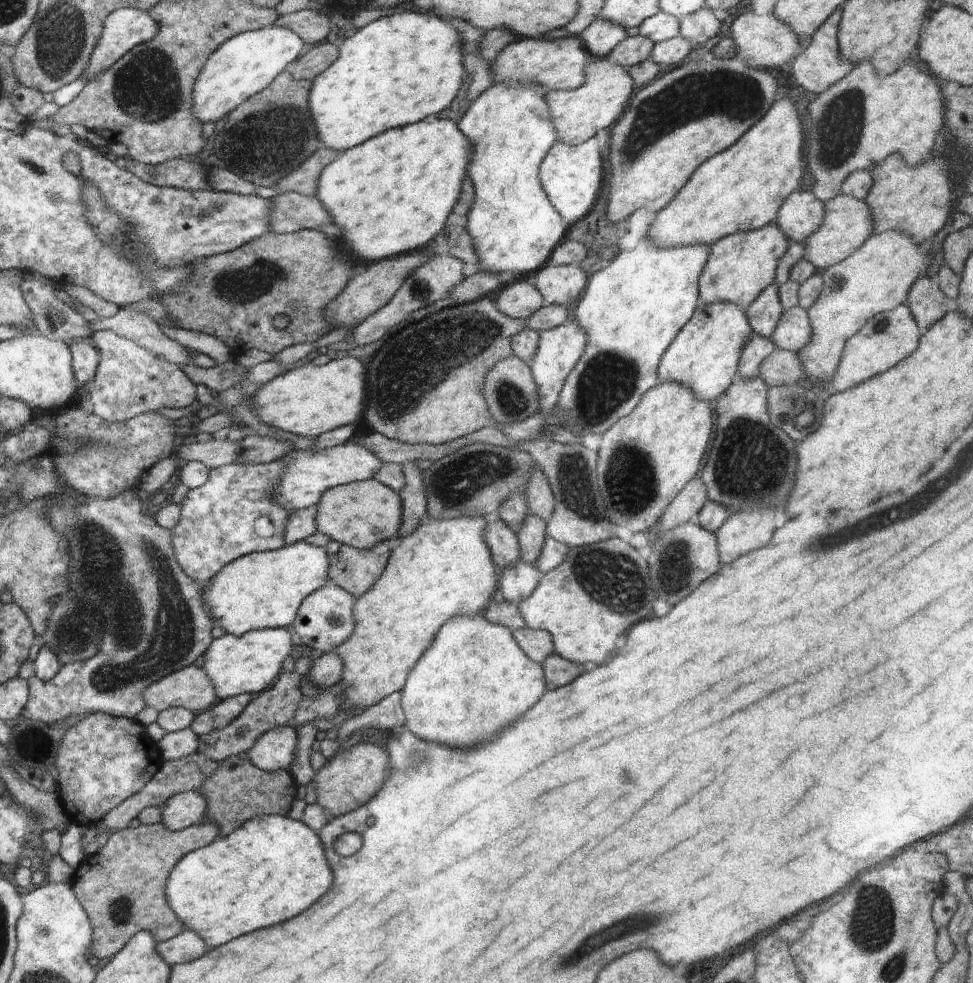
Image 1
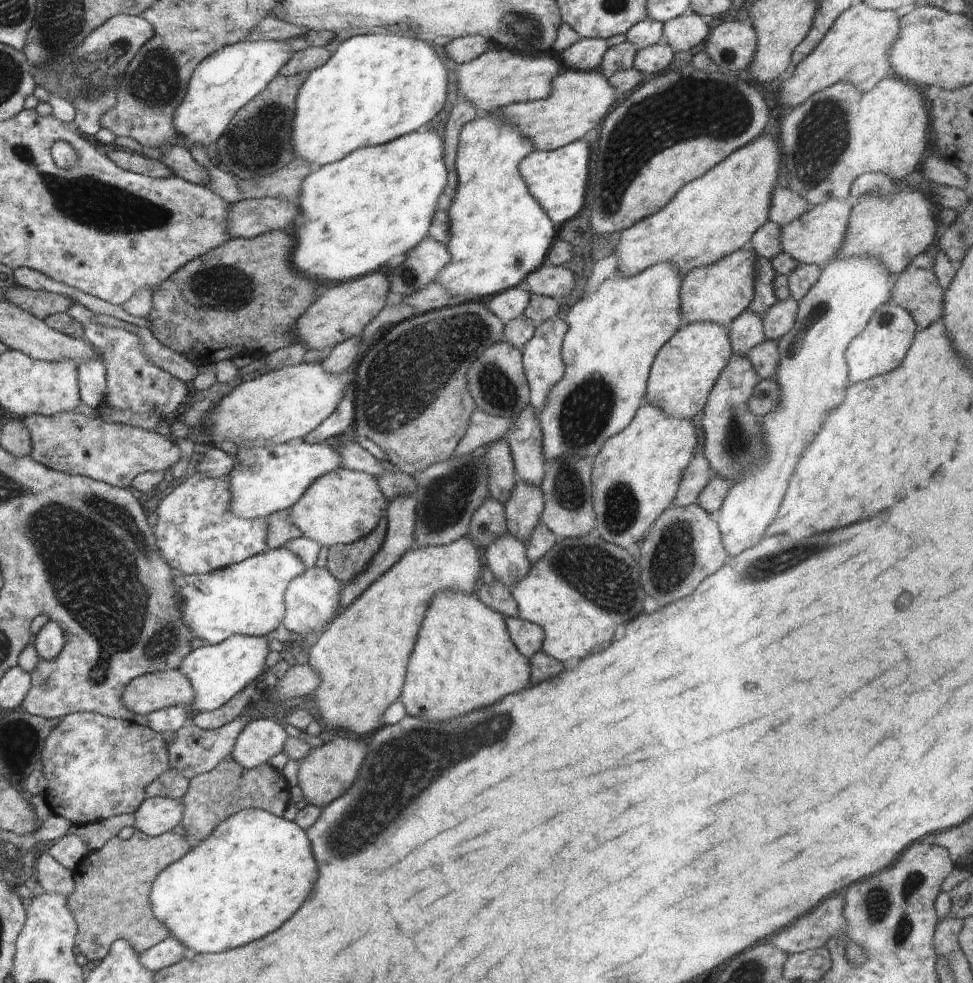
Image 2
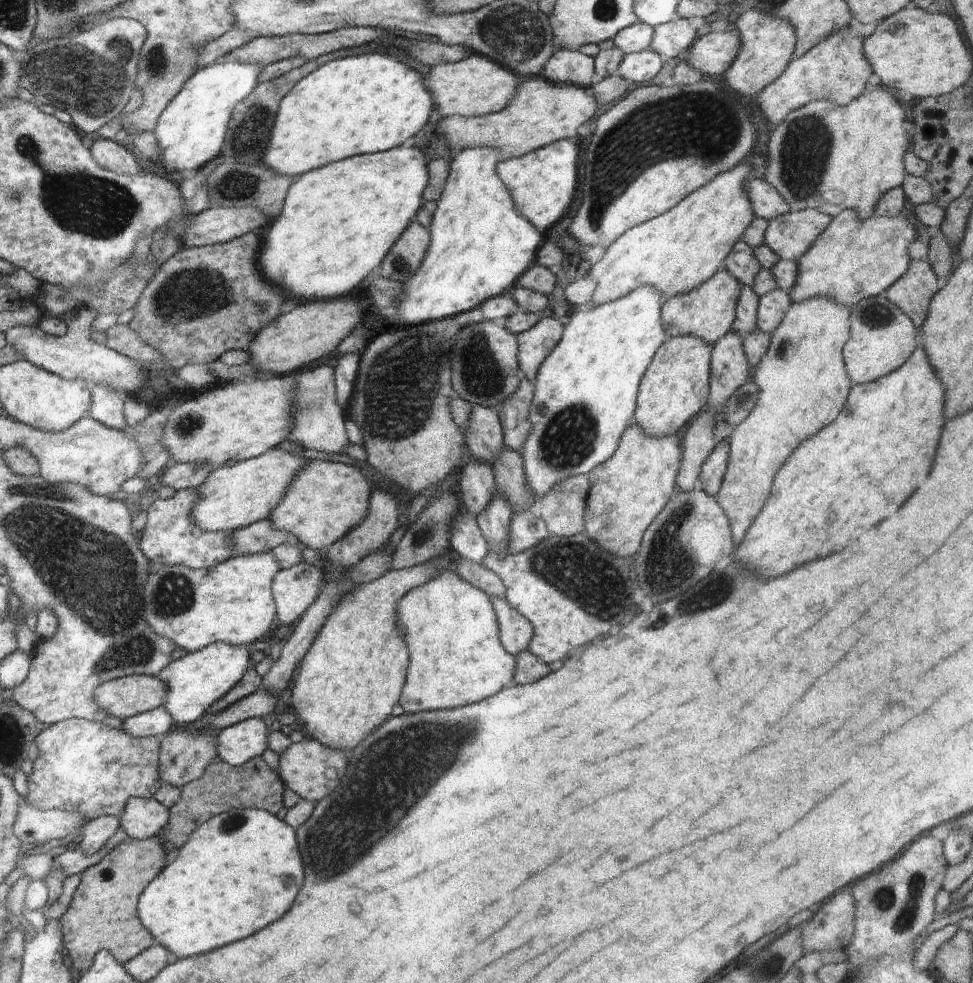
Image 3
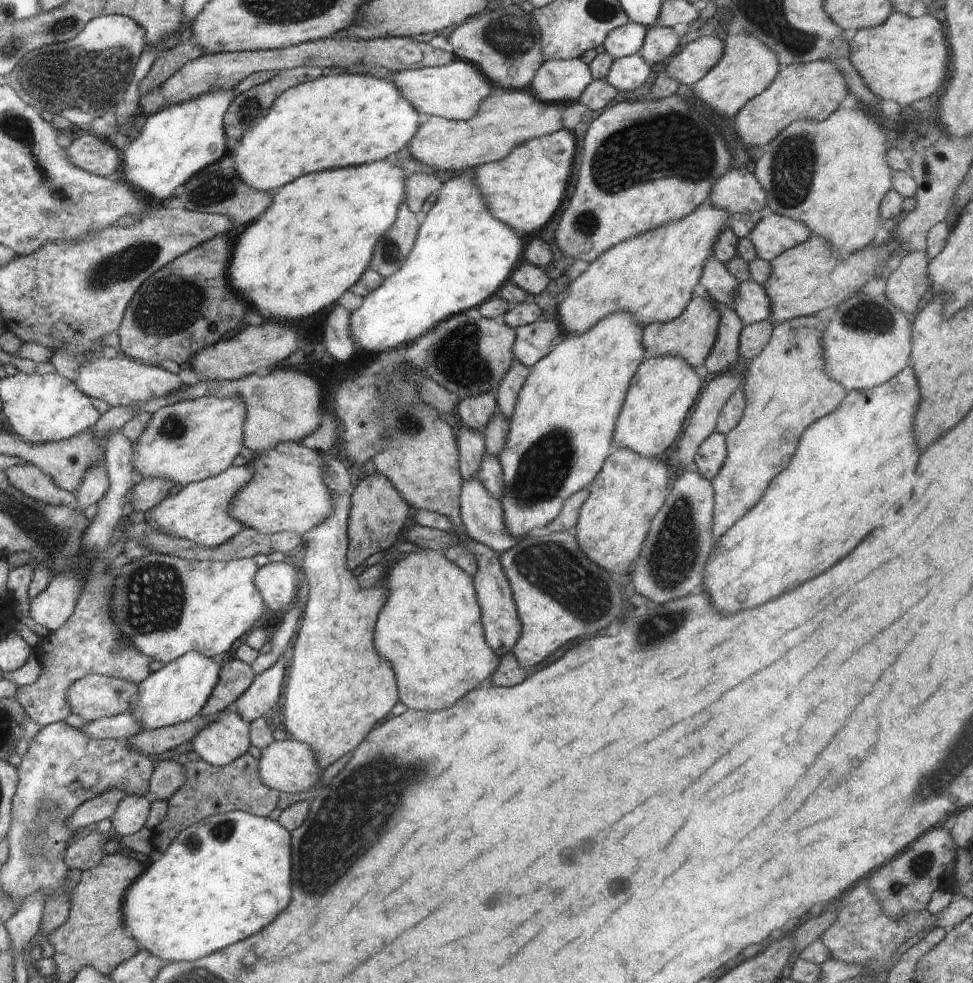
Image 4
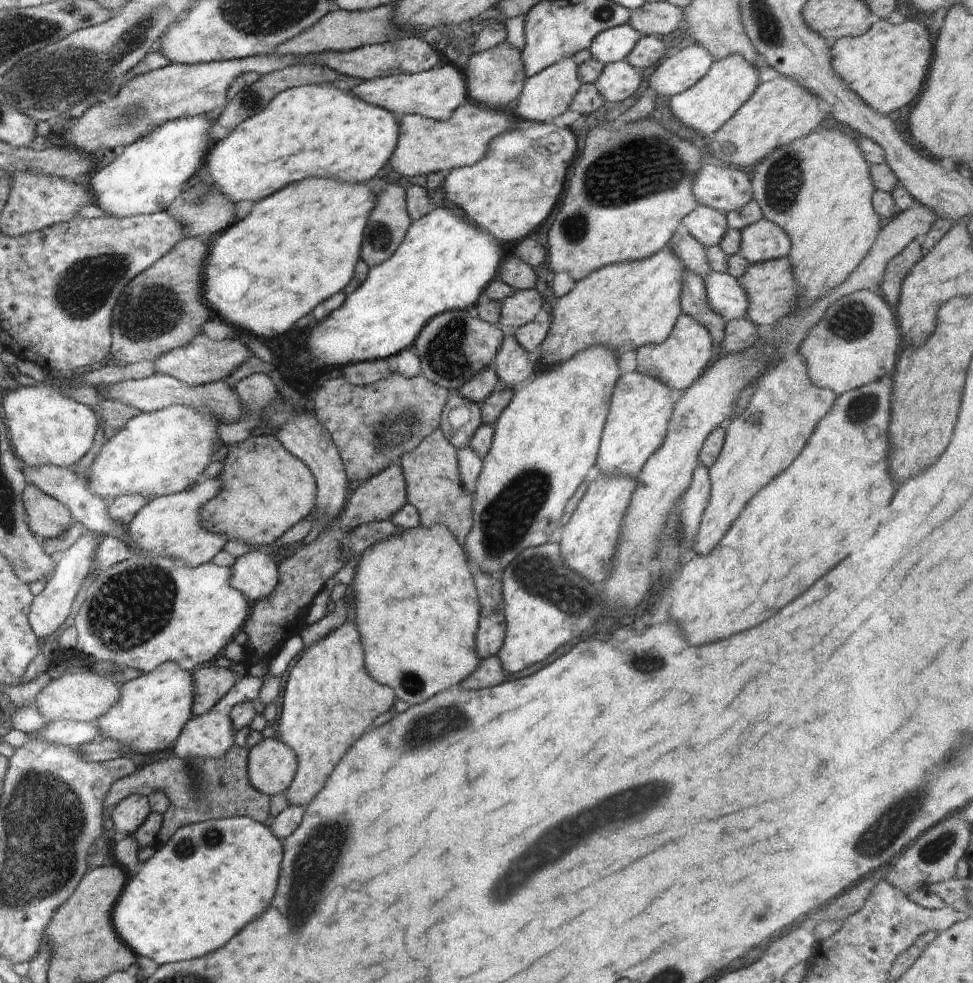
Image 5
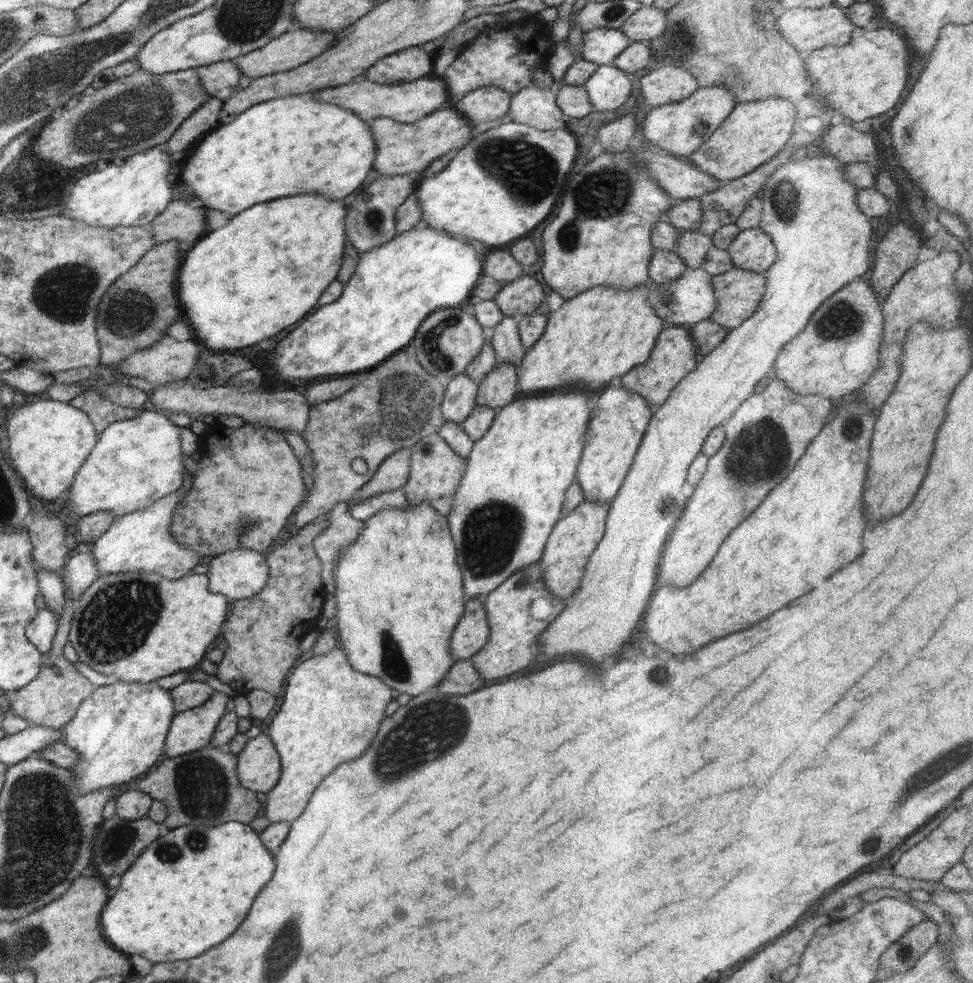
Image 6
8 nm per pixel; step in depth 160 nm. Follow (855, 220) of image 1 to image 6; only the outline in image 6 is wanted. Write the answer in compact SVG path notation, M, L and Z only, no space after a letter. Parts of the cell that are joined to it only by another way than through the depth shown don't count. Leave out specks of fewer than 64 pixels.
M760 228L740 231L727 248L734 267L764 274L774 264L777 250Z

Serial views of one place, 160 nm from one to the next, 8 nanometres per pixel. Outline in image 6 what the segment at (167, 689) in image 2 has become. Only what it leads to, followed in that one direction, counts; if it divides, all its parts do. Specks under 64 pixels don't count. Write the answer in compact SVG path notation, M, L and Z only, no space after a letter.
M52 644L51 649L43 655L42 670L36 678L11 696L11 710L31 725L58 730L74 719L83 700L94 693L96 688L75 669L67 657L62 656L62 648Z

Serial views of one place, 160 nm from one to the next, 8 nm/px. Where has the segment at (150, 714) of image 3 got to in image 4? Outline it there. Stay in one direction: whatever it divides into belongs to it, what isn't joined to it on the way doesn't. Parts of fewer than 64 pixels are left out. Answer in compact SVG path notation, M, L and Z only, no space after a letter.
M122 713L113 717L94 719L80 729L93 739L127 739L141 729L131 714Z

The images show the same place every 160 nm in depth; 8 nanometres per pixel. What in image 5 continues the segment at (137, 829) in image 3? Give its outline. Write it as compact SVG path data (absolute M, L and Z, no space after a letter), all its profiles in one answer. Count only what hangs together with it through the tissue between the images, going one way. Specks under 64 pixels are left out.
M130 795L126 799L121 800L114 808L108 812L111 814L113 820L113 828L118 831L118 837L132 834L151 813L149 800L142 795Z

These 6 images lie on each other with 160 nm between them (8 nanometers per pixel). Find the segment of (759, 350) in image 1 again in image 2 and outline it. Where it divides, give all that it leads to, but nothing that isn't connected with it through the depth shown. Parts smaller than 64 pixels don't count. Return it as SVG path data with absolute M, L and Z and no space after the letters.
M746 309L728 326L729 341L734 355L746 355L759 345L765 338L763 331L763 317L758 313Z

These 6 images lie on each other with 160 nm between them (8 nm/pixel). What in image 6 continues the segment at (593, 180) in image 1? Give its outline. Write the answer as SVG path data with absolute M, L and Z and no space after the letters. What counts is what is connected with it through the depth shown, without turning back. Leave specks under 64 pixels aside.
M507 123L472 137L444 170L429 177L418 178L414 192L425 224L439 233L448 233L456 240L475 244L480 250L502 248L526 237L552 212L556 200L562 197L566 176L578 154L578 143L566 129L541 131L522 123Z

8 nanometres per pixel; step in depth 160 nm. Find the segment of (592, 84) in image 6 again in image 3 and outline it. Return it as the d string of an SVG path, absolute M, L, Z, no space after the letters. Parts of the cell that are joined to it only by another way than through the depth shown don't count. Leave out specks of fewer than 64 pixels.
M650 49L639 53L626 53L616 74L630 84L644 84L660 72L663 61L657 52Z

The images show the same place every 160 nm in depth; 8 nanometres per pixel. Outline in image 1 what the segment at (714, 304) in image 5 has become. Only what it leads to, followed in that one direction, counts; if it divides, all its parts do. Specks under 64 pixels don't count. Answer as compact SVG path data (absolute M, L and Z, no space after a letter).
M799 304L786 309L771 334L776 347L797 352L811 339L807 310Z

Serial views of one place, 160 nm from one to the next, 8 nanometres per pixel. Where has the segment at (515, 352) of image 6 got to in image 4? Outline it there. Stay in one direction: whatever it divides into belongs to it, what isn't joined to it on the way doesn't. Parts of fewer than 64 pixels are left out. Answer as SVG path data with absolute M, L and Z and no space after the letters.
M514 360L507 373L502 377L496 390L497 410L508 420L516 406L516 399L530 368L518 360Z

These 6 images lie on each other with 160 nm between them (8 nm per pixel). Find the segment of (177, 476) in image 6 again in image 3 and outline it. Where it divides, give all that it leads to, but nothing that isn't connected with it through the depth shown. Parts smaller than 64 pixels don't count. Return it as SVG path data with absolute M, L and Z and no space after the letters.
M278 375L268 376L262 379L246 379L244 381L226 382L211 386L198 398L186 399L167 415L167 421L163 428L161 441L171 456L169 465L174 463L197 463L207 465L212 471L222 467L228 460L243 461L252 459L274 449L282 441L293 425L291 410L293 406L293 388L295 376Z

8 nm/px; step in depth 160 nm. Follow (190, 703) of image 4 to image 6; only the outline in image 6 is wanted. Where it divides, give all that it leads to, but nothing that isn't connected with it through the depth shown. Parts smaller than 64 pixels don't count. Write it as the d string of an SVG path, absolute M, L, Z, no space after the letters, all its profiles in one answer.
M113 679L108 684L97 687L94 693L83 700L74 719L58 729L60 742L77 753L77 763L70 769L77 779L77 788L84 794L104 791L146 774L162 754L175 714L171 693L160 688L156 681L125 683Z

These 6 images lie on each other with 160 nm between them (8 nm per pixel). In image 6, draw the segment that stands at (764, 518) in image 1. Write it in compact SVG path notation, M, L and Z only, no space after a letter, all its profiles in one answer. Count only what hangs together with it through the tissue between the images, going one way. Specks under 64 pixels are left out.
M776 378L763 391L744 400L722 423L724 442L708 459L704 474L689 492L684 516L680 515L666 539L657 570L658 582L676 588L692 584L714 560L724 538L792 472L806 447L830 419L830 412L832 406L825 396L796 394Z

